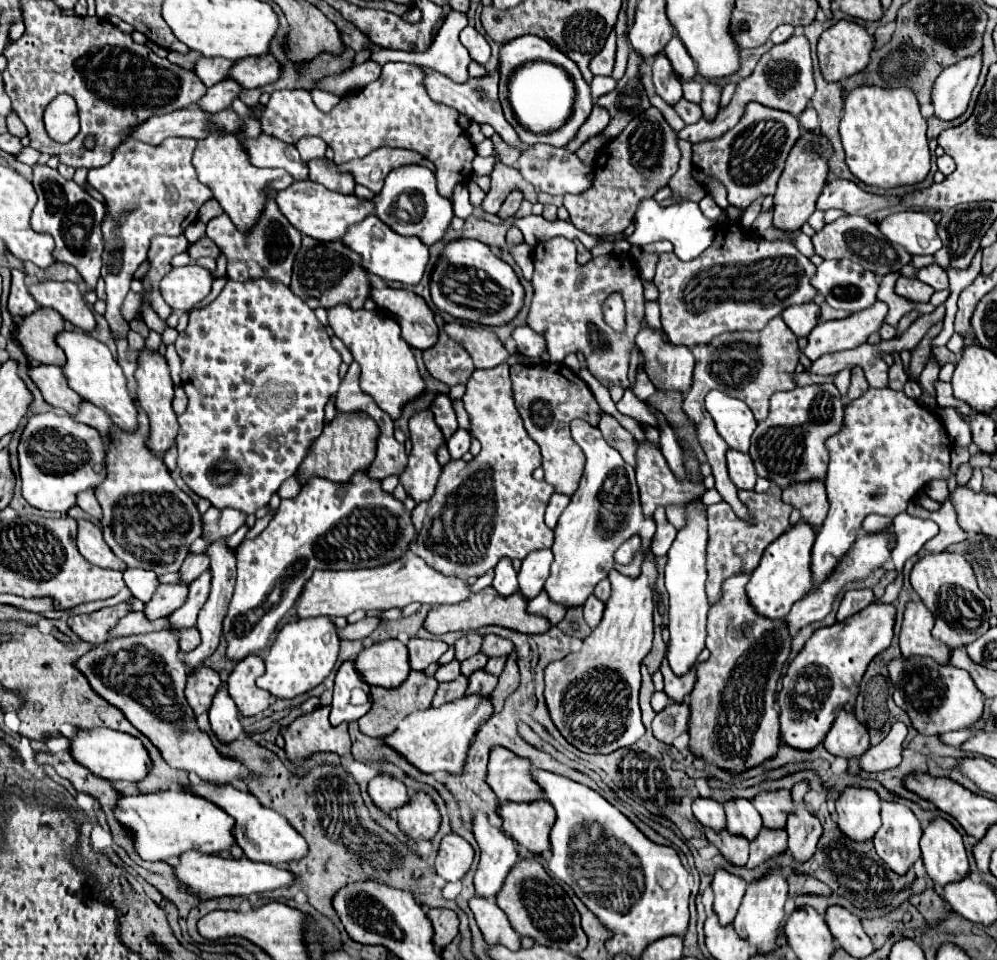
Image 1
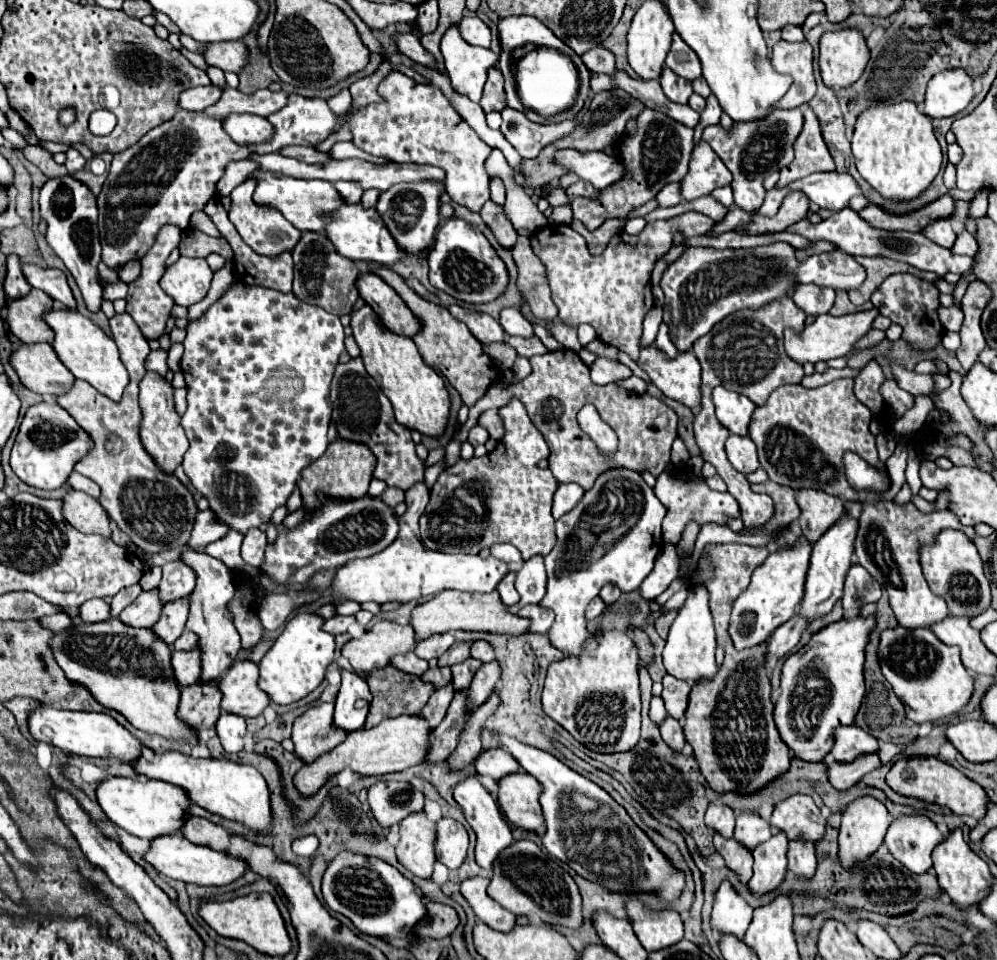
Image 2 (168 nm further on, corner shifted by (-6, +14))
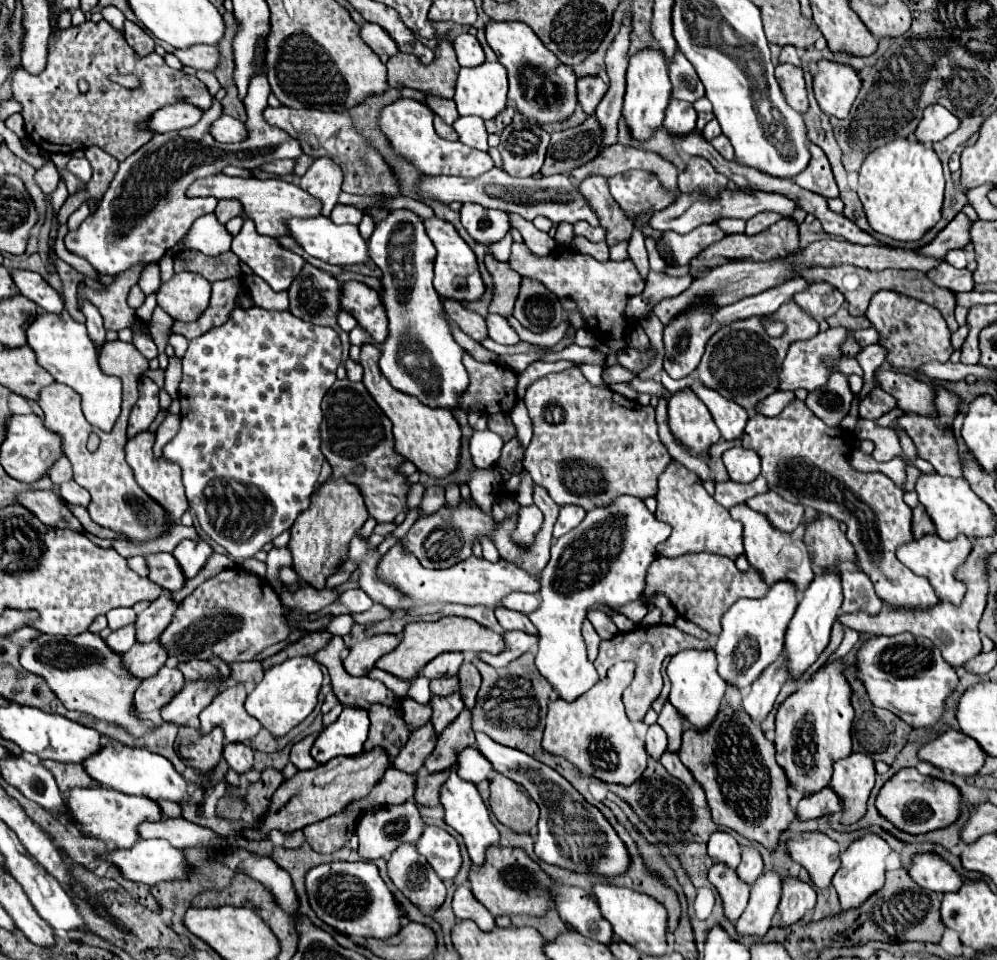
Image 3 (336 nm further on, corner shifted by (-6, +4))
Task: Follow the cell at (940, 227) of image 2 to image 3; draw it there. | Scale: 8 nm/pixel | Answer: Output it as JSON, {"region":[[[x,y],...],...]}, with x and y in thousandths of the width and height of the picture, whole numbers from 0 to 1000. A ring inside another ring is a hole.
{"region":[[[956,259],[956,261],[952,261],[950,268],[948,268],[948,272],[952,272],[952,274],[954,274],[956,278],[960,278],[960,280],[968,280],[968,278],[970,278],[970,266],[968,266],[966,259]]]}

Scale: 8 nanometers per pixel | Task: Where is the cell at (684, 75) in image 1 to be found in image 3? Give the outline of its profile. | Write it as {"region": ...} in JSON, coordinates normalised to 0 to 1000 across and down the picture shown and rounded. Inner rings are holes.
{"region":[[[679,53],[675,64],[671,66],[671,80],[675,89],[675,101],[697,107],[701,101],[707,99],[705,86],[701,84],[695,68],[683,57],[683,53]]]}

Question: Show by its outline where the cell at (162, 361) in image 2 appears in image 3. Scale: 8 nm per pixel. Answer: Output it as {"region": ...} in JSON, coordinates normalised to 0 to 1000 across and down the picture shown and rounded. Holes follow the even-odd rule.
{"region":[[[141,393],[139,418],[135,420],[135,424],[131,428],[127,455],[131,457],[133,453],[137,453],[137,449],[149,447],[149,443],[153,441],[157,430],[159,430],[159,403],[149,393]]]}

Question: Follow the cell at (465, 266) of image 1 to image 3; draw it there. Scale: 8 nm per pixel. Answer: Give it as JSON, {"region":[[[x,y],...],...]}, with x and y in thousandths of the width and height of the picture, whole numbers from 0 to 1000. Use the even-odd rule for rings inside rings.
{"region":[[[432,226],[426,228],[426,241],[430,245],[430,249],[434,251],[436,259],[438,259],[438,268],[436,268],[436,291],[434,291],[434,299],[442,309],[452,309],[458,314],[476,314],[484,307],[486,297],[484,291],[480,286],[480,278],[478,278],[478,270],[476,264],[470,259],[470,255],[460,247],[460,243],[456,241],[456,236],[440,226]]]}

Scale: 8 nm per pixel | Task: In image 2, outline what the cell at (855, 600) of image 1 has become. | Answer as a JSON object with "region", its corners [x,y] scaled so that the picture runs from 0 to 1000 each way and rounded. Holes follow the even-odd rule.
{"region":[[[854,589],[850,603],[848,603],[848,618],[846,618],[846,634],[848,643],[856,643],[864,636],[866,630],[882,626],[884,609],[870,597],[864,589]]]}

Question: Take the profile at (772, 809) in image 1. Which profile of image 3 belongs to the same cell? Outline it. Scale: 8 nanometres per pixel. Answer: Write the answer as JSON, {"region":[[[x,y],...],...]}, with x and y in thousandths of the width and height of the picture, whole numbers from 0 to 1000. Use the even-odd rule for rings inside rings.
{"region":[[[813,868],[811,874],[797,874],[789,878],[793,895],[805,901],[811,907],[813,920],[819,926],[827,926],[834,922],[840,903],[844,901],[842,880],[827,872],[825,868]]]}

